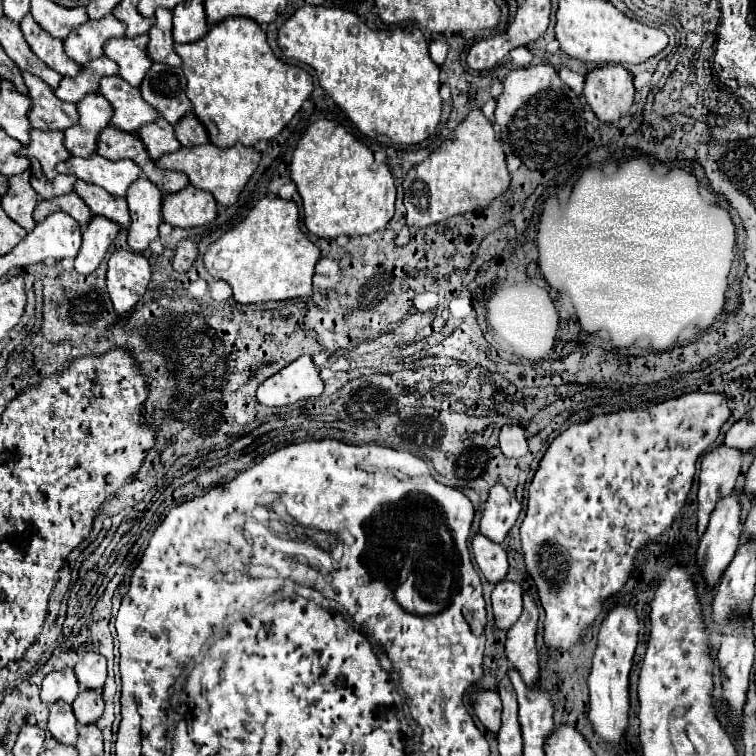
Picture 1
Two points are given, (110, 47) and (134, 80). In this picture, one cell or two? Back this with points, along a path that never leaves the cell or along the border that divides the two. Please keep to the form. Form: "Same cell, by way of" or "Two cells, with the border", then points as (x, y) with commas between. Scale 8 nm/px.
Same cell, by way of (131, 49), (134, 73)

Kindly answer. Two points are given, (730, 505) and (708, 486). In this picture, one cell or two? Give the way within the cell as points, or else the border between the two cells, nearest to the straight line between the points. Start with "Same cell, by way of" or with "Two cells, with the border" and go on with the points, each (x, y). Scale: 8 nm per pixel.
Two cells, with the border (700, 538), (705, 533), (706, 526), (717, 501), (722, 496), (736, 492)

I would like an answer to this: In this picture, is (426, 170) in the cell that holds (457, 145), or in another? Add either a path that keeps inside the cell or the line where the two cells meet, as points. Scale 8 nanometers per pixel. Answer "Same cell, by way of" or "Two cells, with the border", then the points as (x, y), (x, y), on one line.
Same cell, by way of (433, 169)

